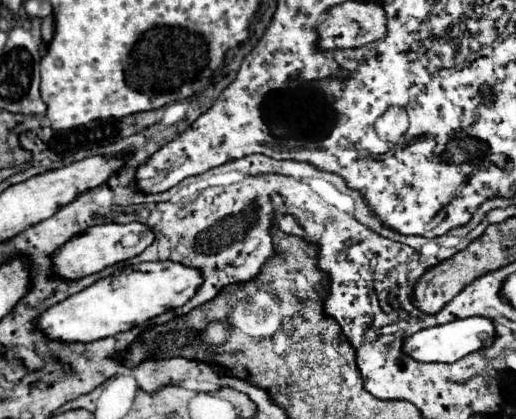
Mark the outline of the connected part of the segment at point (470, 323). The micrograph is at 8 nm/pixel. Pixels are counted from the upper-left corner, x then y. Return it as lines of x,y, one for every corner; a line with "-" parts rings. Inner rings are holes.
467,317
467,319
455,319
451,323
427,327
413,335
407,335
403,339
401,351
421,363
455,363
467,353
473,353
473,351
479,351
481,347
491,345
493,339
495,339
495,327
491,325
491,319

